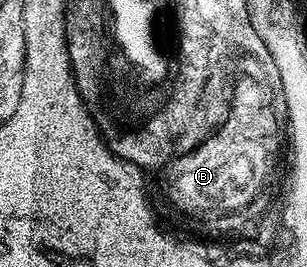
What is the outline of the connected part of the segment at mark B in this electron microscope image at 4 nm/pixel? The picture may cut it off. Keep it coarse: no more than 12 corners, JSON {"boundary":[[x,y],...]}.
{"boundary":[[240,78],[227,117],[171,164],[188,215],[240,213],[281,141],[270,97]]}

